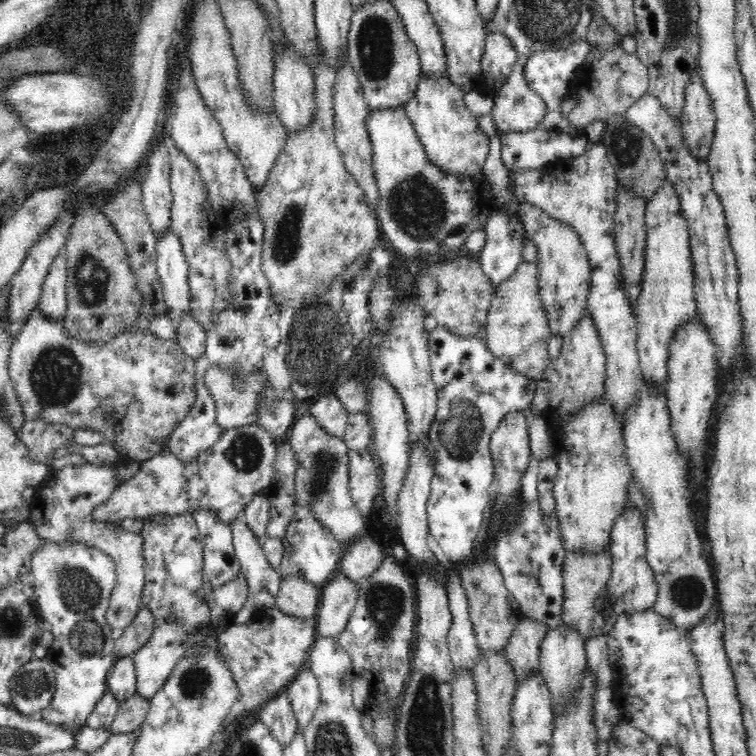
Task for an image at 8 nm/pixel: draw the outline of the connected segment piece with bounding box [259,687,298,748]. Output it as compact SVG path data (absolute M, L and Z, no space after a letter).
M287 687L269 698L260 709L259 718L262 723L268 726L272 736L280 742L282 748L287 747L298 730L296 715L288 699Z

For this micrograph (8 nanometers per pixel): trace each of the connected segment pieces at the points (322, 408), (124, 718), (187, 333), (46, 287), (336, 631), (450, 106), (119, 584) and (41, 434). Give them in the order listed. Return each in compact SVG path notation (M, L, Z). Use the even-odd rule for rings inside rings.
M335 392L324 397L320 396L308 410L322 425L323 430L332 436L344 439L350 414Z
M136 693L120 703L118 712L111 724L111 735L130 734L144 722L151 700Z
M188 313L177 324L175 339L183 348L183 351L196 360L202 357L207 342L207 331L202 323L196 321L191 313Z
M64 248L49 266L37 306L46 317L62 324L67 309L67 276L67 256Z
M339 570L320 588L320 597L315 618L317 633L337 638L352 616L359 597L357 585Z
M422 72L414 96L405 110L420 137L428 159L442 171L474 180L482 174L489 153L489 138L478 126L477 116L466 107L465 92L444 75L426 75Z
M70 464L56 474L46 477L35 489L30 505L28 521L35 531L46 541L63 543L80 541L106 553L115 564L116 587L113 588L110 604L106 612L106 622L110 628L125 628L134 620L142 604L144 582L146 582L143 538L138 533L123 532L118 523L96 522L92 514L98 506L105 504L117 489L118 464L114 470L110 466L96 464Z
M42 418L25 419L19 438L28 446L32 459L49 466L56 450L76 447L76 432L66 424L48 423Z

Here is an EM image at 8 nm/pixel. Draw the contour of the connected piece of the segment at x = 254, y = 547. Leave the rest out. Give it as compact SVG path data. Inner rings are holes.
M244 514L233 518L229 525L233 534L233 547L235 548L235 555L238 562L241 564L241 574L246 578L248 582L248 596L244 606L235 614L233 623L240 623L252 620L252 617L256 613L263 613L267 608L275 605L275 600L280 588L281 574L274 571L272 565L268 562L266 555L264 554L262 543L258 541L256 534L252 533L248 523L246 523L246 517Z

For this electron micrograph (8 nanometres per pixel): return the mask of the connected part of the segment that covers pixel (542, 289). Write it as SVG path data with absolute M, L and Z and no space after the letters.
M519 202L517 214L525 228L526 237L538 250L538 292L546 309L552 335L564 336L583 317L587 308L591 266L580 235L572 226L552 218L539 206Z

